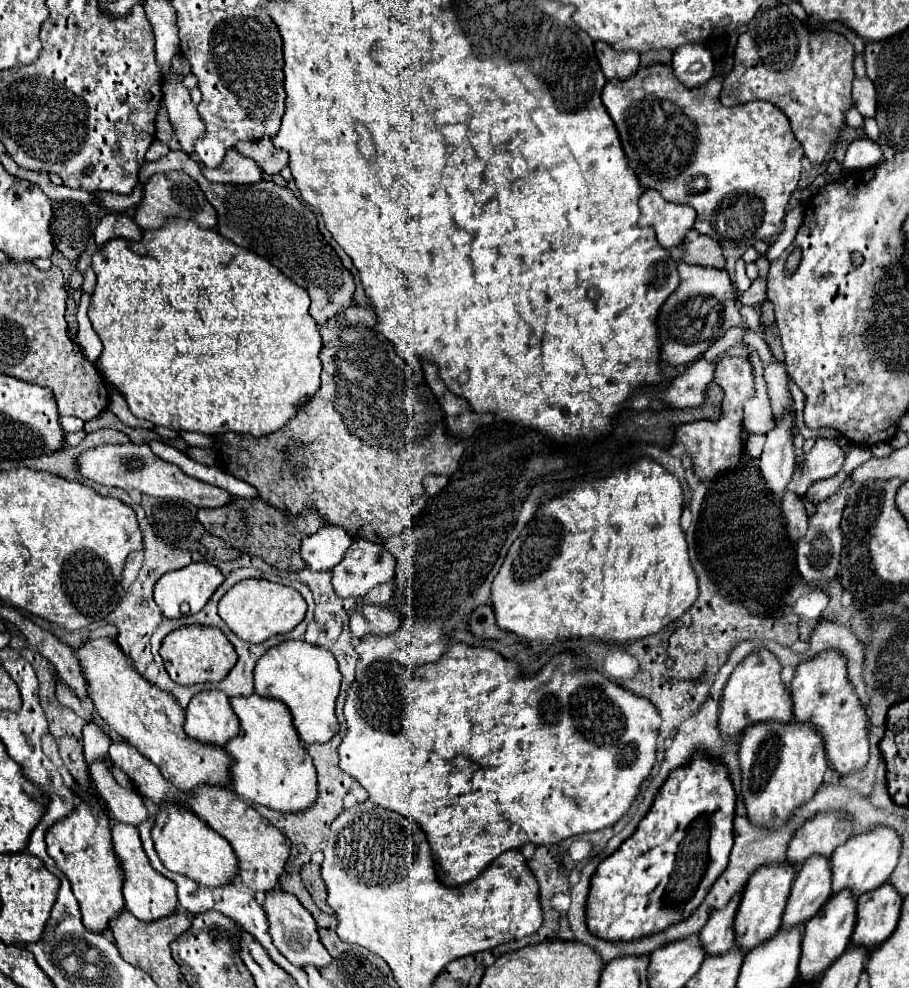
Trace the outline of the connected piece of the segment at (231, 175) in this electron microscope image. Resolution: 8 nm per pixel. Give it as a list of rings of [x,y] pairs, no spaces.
[[[235,148],[227,150],[225,164],[223,164],[223,168],[217,168],[211,174],[205,172],[207,180],[221,182],[221,184],[255,184],[255,182],[263,180],[263,170],[251,158],[241,156]]]

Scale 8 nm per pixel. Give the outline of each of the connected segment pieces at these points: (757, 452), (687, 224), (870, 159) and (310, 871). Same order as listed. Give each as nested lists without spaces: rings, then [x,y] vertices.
[[[749,433],[747,439],[747,453],[751,458],[759,458],[763,450],[766,436],[759,433]]]
[[[645,190],[639,200],[639,210],[643,224],[655,228],[659,244],[669,252],[681,246],[685,234],[689,234],[695,224],[695,210],[691,206],[667,202],[657,190]]]
[[[855,140],[849,144],[845,160],[841,162],[843,170],[863,170],[881,162],[881,150],[867,140]]]
[[[305,864],[301,868],[301,878],[303,878],[303,884],[305,888],[309,890],[313,902],[327,914],[333,914],[333,910],[329,910],[329,904],[327,904],[327,890],[325,890],[325,882],[321,878],[321,872],[319,872],[319,866],[317,864]]]

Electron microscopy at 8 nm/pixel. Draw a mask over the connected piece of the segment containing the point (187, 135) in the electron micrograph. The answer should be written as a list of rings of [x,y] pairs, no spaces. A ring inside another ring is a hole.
[[[171,70],[173,80],[165,90],[165,106],[169,110],[169,122],[173,126],[173,132],[181,144],[183,152],[193,154],[193,142],[203,134],[205,126],[197,114],[197,108],[191,104],[189,92],[181,84],[181,76]]]

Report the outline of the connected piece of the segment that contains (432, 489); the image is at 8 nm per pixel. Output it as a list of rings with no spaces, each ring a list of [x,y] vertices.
[[[427,476],[423,480],[423,488],[425,488],[427,496],[435,496],[445,486],[447,486],[447,478],[445,476]]]

